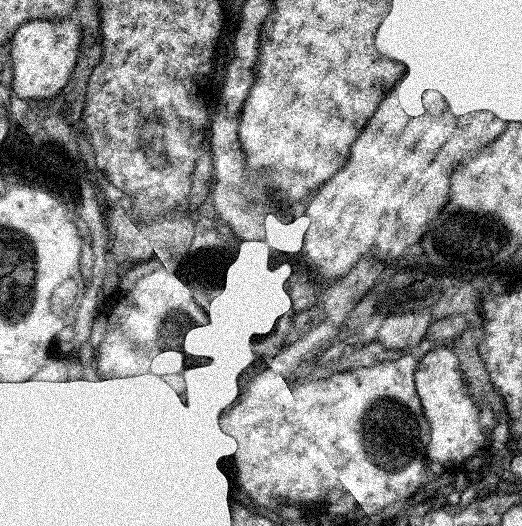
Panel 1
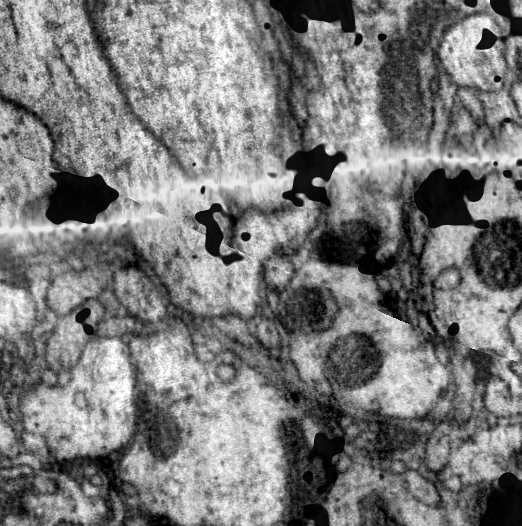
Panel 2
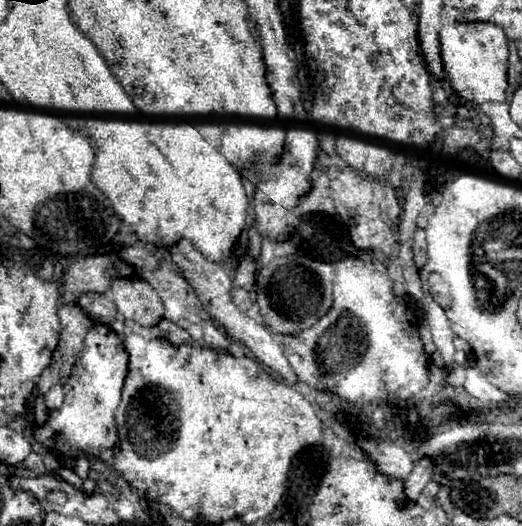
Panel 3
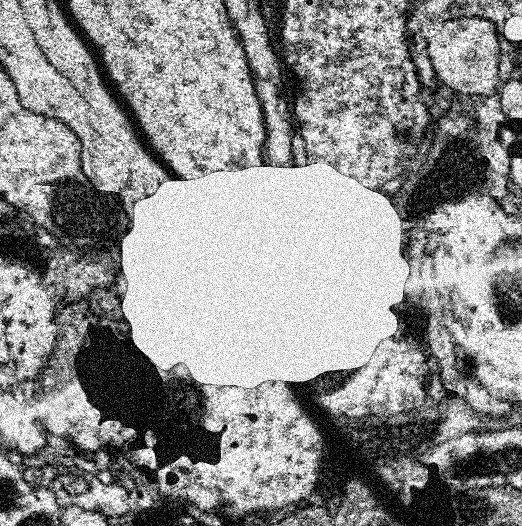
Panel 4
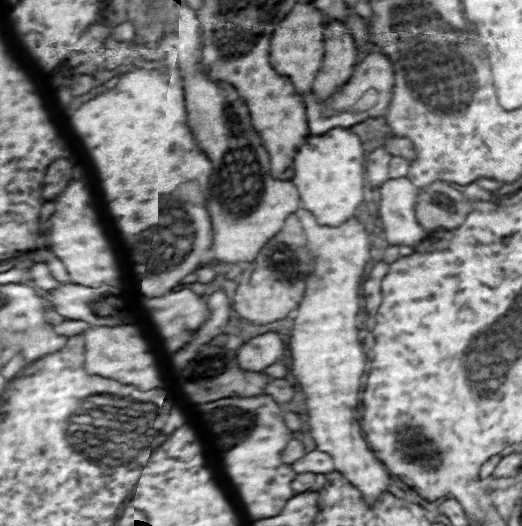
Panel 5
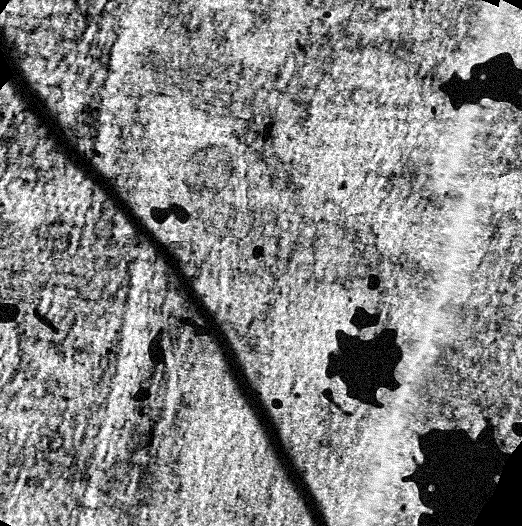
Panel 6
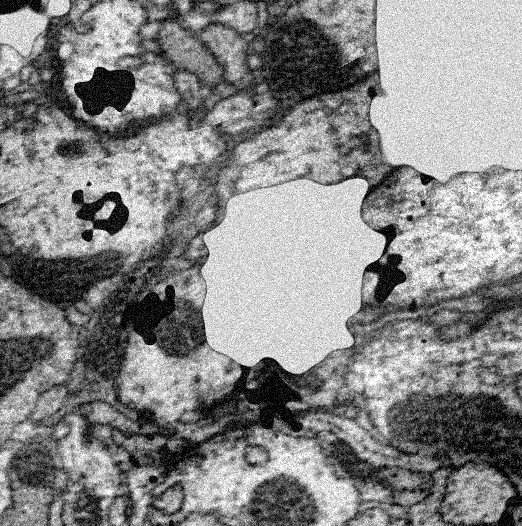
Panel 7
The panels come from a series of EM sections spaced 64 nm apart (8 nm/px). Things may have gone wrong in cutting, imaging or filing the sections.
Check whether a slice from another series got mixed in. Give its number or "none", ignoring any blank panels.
5

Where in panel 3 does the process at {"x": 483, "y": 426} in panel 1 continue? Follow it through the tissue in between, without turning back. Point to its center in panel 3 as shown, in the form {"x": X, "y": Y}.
{"x": 55, "y": 399}

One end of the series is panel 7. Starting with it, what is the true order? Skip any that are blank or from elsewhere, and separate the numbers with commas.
7, 2, 6, 4, 3, 1

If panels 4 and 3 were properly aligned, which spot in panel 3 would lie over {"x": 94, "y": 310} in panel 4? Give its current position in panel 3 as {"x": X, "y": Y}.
{"x": 89, "y": 308}

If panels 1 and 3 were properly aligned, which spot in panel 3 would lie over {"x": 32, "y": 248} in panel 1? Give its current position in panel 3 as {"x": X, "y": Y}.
{"x": 472, "y": 241}

